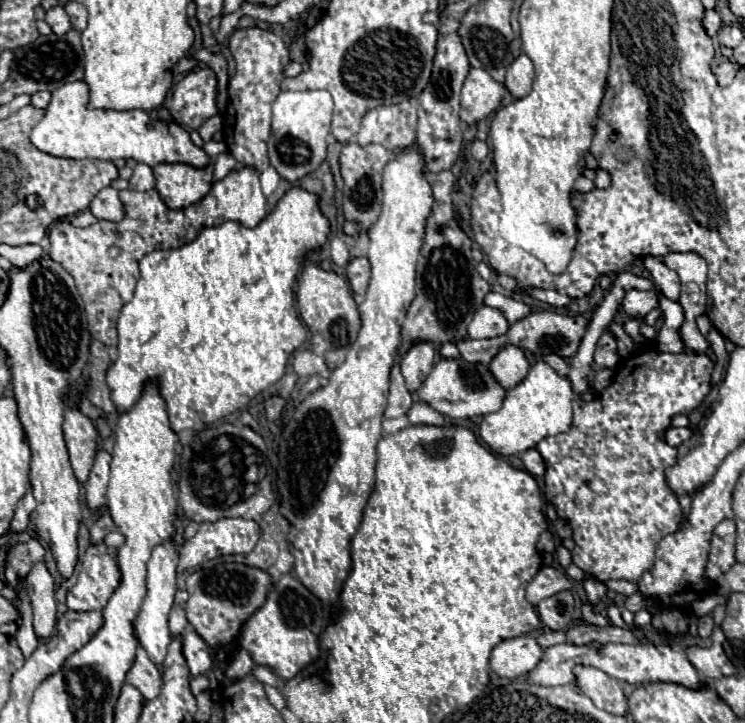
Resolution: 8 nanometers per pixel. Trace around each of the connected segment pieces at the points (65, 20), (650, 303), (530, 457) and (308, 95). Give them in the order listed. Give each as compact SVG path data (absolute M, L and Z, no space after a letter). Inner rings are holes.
M55 6L55 8L47 10L45 22L51 26L51 30L53 30L57 36L63 36L65 32L69 32L69 30L71 30L69 16L67 16L67 12L65 12L61 6Z
M629 290L623 298L623 310L633 318L645 318L653 308L657 308L657 292L641 292Z
M531 448L523 454L523 464L525 464L527 472L531 472L533 476L543 476L545 474L545 462L535 448Z
M325 90L311 92L281 92L273 102L273 126L269 146L271 166L289 182L297 182L303 176L317 170L327 156L327 136L331 130L333 98Z

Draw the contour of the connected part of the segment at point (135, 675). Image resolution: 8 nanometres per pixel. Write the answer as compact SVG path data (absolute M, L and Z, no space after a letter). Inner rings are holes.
M137 646L137 656L135 656L133 666L129 668L129 672L125 676L125 682L135 686L143 694L145 700L153 700L161 692L159 670L155 668L155 664L149 660L147 652L141 646Z

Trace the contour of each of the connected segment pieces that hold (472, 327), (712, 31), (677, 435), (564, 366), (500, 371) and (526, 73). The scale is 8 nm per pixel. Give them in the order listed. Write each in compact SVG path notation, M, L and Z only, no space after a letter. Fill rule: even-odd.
M481 306L469 324L469 338L497 338L509 330L509 322L497 308Z
M707 10L707 12L705 12L705 18L703 18L703 26L705 26L705 30L707 30L709 36L715 36L717 30L722 26L719 14L717 14L715 10Z
M669 428L667 432L665 432L665 442L669 444L669 446L679 446L681 442L685 442L687 438L691 436L691 430L689 428Z
M548 354L544 356L544 361L549 364L560 376L568 376L569 365L566 360L558 356L557 354Z
M505 344L505 348L501 348L501 352L491 360L489 370L493 372L497 382L505 390L509 390L509 388L517 386L527 376L529 362L521 348L513 346L513 344Z
M521 54L507 70L507 78L505 78L505 88L511 92L513 98L523 98L531 92L533 86L533 64L531 60Z

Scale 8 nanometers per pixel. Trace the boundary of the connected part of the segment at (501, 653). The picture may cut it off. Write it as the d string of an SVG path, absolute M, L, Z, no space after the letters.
M517 636L497 644L489 656L489 668L501 678L519 678L531 672L543 656L533 636Z

